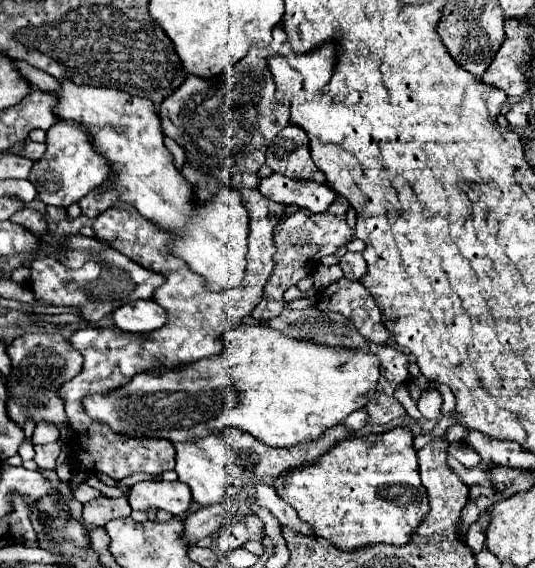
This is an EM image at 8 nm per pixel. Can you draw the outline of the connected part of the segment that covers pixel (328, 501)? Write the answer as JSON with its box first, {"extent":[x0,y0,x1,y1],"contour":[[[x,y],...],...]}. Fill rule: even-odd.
{"extent":[272,427,428,551],"contour":[[[408,427],[344,439],[312,465],[282,473],[272,481],[272,487],[312,527],[316,537],[328,539],[342,551],[372,543],[404,545],[410,541],[410,531],[428,513]]]}

